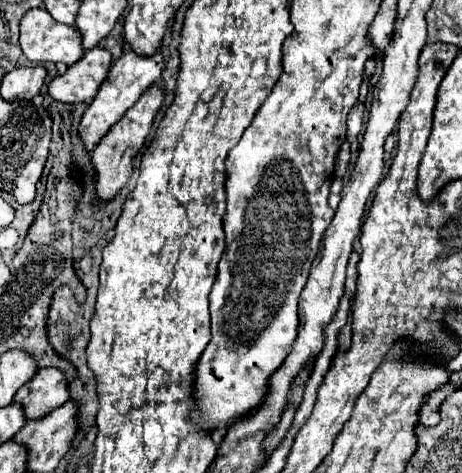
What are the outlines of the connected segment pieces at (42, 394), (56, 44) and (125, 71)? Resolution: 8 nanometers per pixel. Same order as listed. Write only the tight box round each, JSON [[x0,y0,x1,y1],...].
[[15,368,69,420],[19,8,83,66],[77,50,163,152]]

